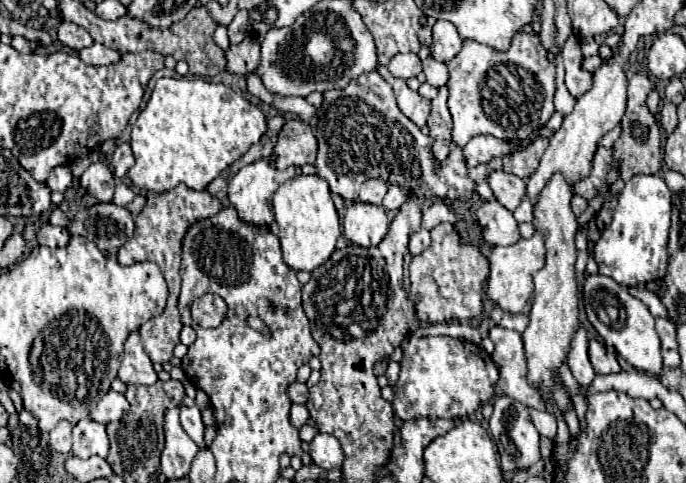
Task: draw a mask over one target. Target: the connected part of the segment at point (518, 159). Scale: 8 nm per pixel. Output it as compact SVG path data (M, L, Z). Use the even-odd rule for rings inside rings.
M539 136L535 142L529 144L529 148L503 156L503 170L519 170L519 178L529 178L539 166L539 160L547 150L547 144L549 140Z

